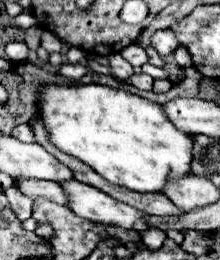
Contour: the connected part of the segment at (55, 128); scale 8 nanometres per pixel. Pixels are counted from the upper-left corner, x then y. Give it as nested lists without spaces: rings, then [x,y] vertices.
[[[43,84],[37,96],[37,114],[43,116],[43,124],[49,132],[51,144],[69,156],[77,156],[87,166],[91,166],[105,180],[119,184],[135,192],[161,192],[165,182],[171,178],[181,178],[189,174],[193,140],[191,136],[179,132],[163,114],[163,108],[141,96],[129,94],[125,90],[101,86],[101,84],[81,84],[81,86],[61,86]]]

